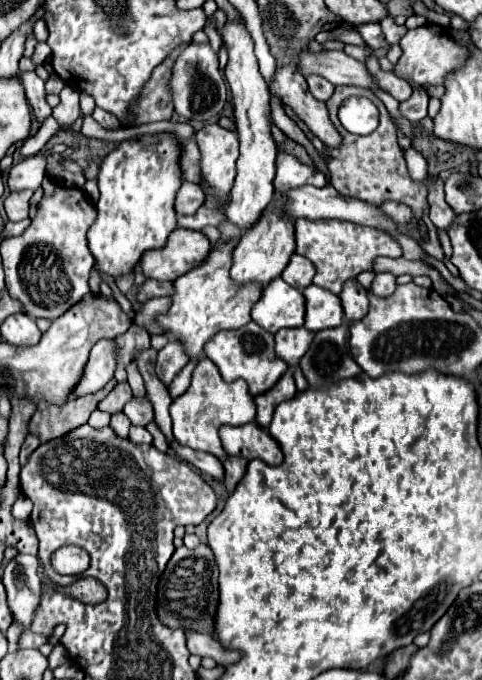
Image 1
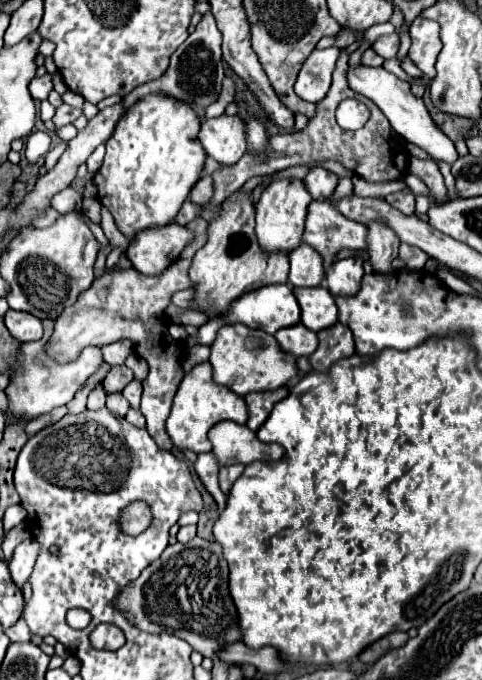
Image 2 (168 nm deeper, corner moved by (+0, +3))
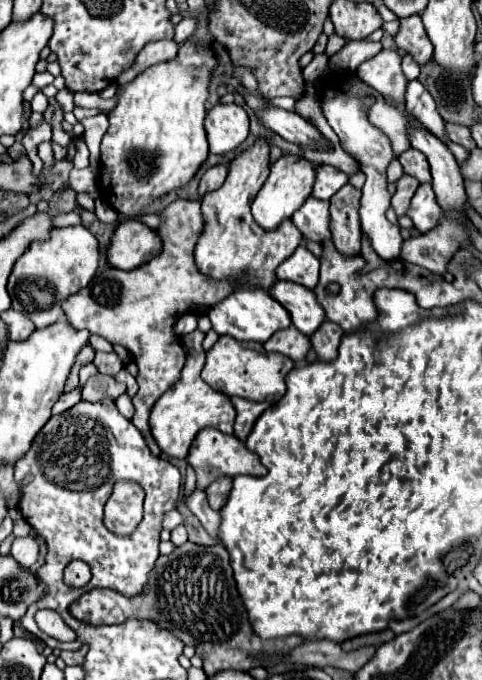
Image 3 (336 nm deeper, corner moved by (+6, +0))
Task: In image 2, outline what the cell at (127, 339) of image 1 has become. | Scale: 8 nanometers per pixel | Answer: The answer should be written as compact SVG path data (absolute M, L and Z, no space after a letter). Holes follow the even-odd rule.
M121 340L115 344L105 344L101 346L103 360L107 364L125 364L125 358L133 352L133 342L131 340Z

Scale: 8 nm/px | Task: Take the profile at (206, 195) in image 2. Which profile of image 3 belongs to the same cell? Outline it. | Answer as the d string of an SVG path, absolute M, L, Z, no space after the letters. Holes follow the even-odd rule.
M215 165L215 167L207 169L207 173L199 181L199 189L197 189L199 197L205 197L207 193L219 189L223 185L225 177L227 177L227 167L223 167L223 165Z

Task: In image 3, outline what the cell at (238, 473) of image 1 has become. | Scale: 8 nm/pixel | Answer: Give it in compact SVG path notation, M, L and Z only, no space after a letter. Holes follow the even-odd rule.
M219 477L219 479L215 479L209 487L207 487L207 499L209 499L209 505L215 509L215 511L219 511L221 507L223 507L223 503L227 501L227 495L229 495L229 491L231 491L231 477Z

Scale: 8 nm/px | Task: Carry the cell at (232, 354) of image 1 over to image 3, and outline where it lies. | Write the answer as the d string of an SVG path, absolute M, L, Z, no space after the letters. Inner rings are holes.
M221 335L207 351L207 361L201 377L207 385L227 397L243 397L251 401L279 401L285 395L285 377L295 367L291 359L281 353L267 353L261 343L237 341L231 335Z

